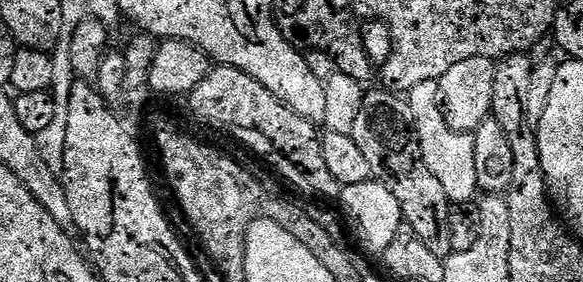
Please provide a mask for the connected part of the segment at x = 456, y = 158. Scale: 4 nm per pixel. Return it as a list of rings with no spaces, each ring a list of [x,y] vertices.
[[[437,81],[422,82],[408,93],[407,98],[413,112],[414,122],[420,136],[421,163],[442,184],[450,203],[463,205],[471,203],[478,194],[474,159],[475,140],[471,133],[454,132],[444,122],[443,112],[438,106]]]

